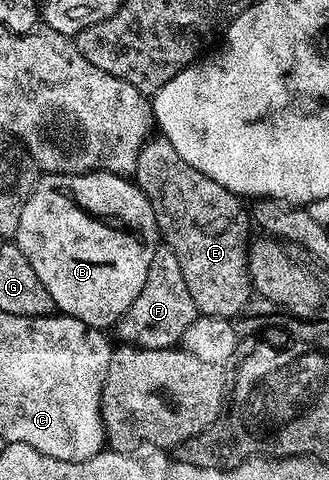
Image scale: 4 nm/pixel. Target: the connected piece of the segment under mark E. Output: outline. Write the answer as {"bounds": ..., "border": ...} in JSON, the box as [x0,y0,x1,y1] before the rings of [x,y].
{"bounds":[134,135,250,318],"border":[[[153,135],[153,140],[145,139],[136,154],[134,182],[146,194],[156,215],[156,227],[159,235],[166,239],[167,247],[174,250],[182,268],[182,278],[186,278],[186,286],[190,290],[190,298],[196,304],[197,313],[205,316],[222,316],[232,318],[239,314],[250,303],[250,281],[246,263],[246,241],[250,216],[243,208],[241,197],[235,196],[230,190],[218,186],[206,174],[194,170],[170,146],[170,142],[163,136]]]}

